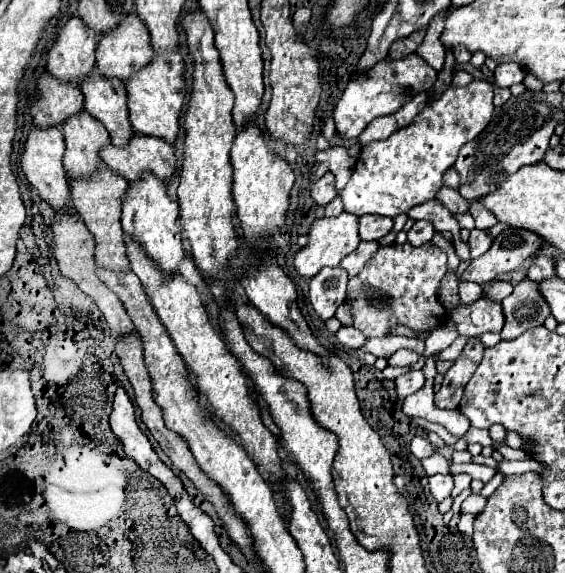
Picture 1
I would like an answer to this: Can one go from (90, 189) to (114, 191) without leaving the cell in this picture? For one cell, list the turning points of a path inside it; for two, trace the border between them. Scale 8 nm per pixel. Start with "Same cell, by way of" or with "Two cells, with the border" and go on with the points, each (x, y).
Same cell, by way of (102, 191)

